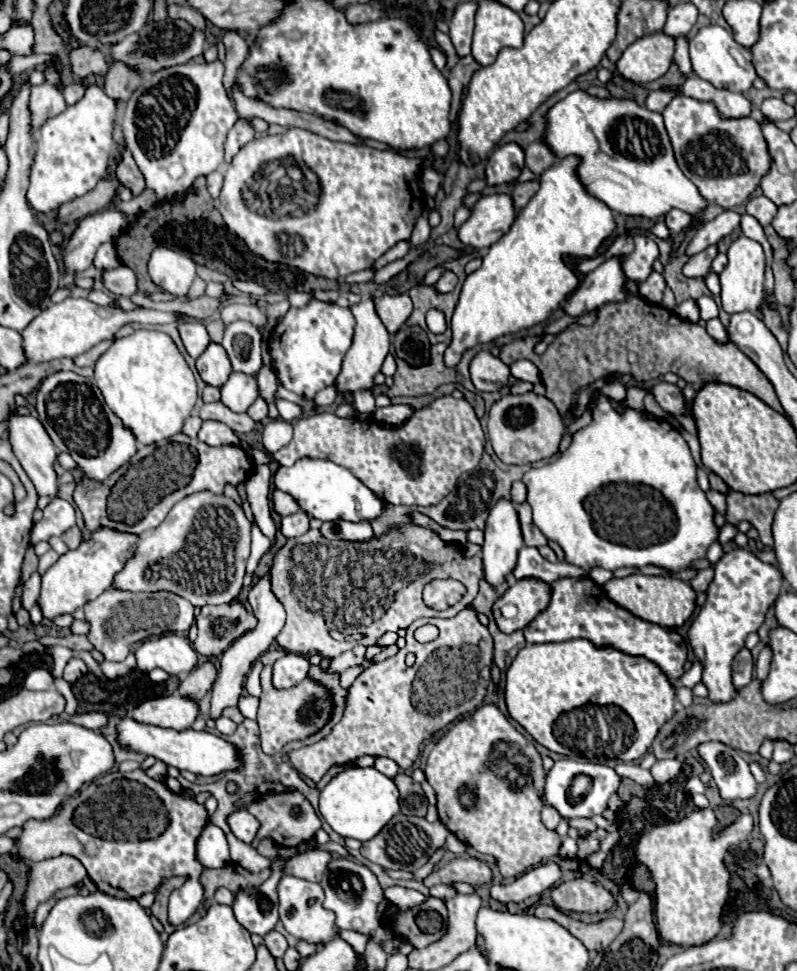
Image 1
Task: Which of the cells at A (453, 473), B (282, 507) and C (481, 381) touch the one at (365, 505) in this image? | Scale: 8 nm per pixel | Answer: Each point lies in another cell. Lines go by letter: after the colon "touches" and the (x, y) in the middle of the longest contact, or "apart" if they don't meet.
A: touches (341, 466)
B: touches (291, 497)
C: apart

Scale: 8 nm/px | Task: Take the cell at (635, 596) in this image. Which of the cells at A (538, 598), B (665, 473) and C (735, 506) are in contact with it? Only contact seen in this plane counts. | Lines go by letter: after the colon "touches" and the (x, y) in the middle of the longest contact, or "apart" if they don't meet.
A: apart
B: touches (681, 579)
C: apart

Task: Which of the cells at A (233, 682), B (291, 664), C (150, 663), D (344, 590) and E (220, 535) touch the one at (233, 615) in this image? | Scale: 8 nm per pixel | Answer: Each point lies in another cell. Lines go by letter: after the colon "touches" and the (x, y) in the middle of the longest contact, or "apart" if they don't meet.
A: touches (246, 632)
B: apart
C: touches (195, 650)
D: apart
E: touches (221, 603)

